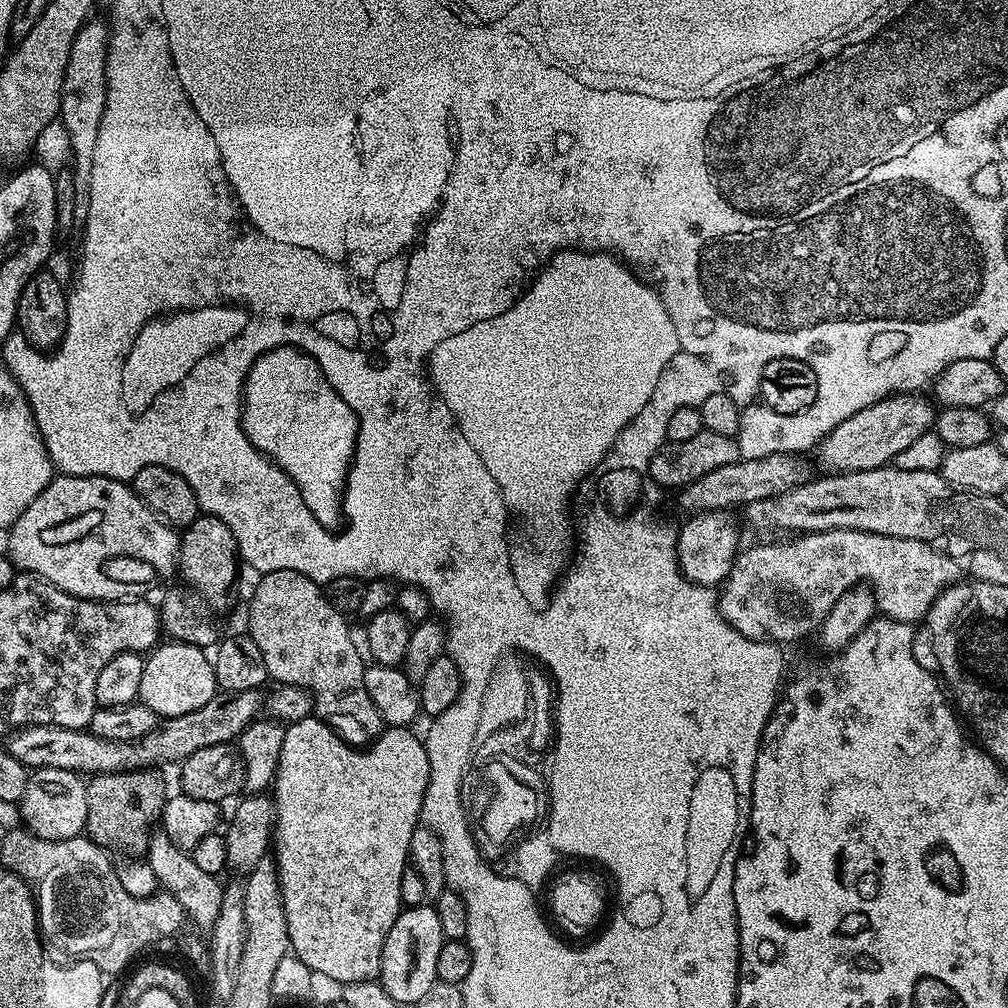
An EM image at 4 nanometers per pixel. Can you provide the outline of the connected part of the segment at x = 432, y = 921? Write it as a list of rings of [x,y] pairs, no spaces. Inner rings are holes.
[[[431,903],[419,904],[417,908],[404,908],[399,918],[390,926],[386,942],[382,946],[382,962],[378,982],[401,1006],[410,1006],[423,998],[426,990],[437,982],[438,954],[444,945],[442,922]]]

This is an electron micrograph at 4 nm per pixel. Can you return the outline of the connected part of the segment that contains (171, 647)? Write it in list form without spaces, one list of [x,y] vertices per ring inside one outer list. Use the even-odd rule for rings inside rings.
[[[166,642],[155,647],[145,659],[139,701],[157,716],[168,719],[204,706],[217,693],[213,661],[194,644]]]

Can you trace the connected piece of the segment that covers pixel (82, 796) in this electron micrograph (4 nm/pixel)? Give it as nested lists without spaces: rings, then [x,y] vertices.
[[[38,768],[29,775],[18,805],[23,827],[37,840],[65,840],[81,835],[86,828],[88,786],[79,772]]]

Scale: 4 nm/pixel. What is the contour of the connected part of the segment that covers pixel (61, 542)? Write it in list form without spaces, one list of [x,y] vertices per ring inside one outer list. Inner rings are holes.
[[[57,475],[26,506],[26,510],[10,525],[7,555],[17,569],[41,580],[47,580],[63,592],[83,600],[119,602],[140,598],[163,576],[177,571],[180,536],[177,529],[147,508],[125,481],[101,476]]]

